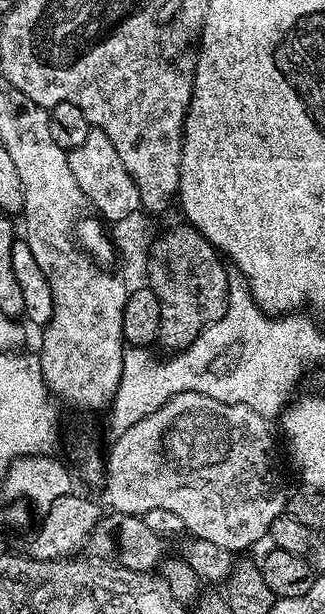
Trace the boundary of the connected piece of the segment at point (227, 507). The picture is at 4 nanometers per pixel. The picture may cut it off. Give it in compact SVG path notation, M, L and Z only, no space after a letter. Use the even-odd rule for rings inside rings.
M183 392L167 404L163 404L151 416L139 420L139 424L131 424L122 434L116 435L112 440L113 447L105 458L105 498L109 501L108 509L119 514L136 514L144 516L151 508L167 508L171 512L176 512L179 520L183 520L185 530L194 538L211 540L211 544L219 544L219 548L227 548L234 552L248 551L250 546L255 544L255 540L264 533L269 532L271 524L281 514L287 510L287 490L281 487L281 478L277 475L277 466L273 463L273 434L269 431L270 423L259 412L247 408L242 402L239 404L227 404L219 400L211 400L211 396L200 394L199 392Z

